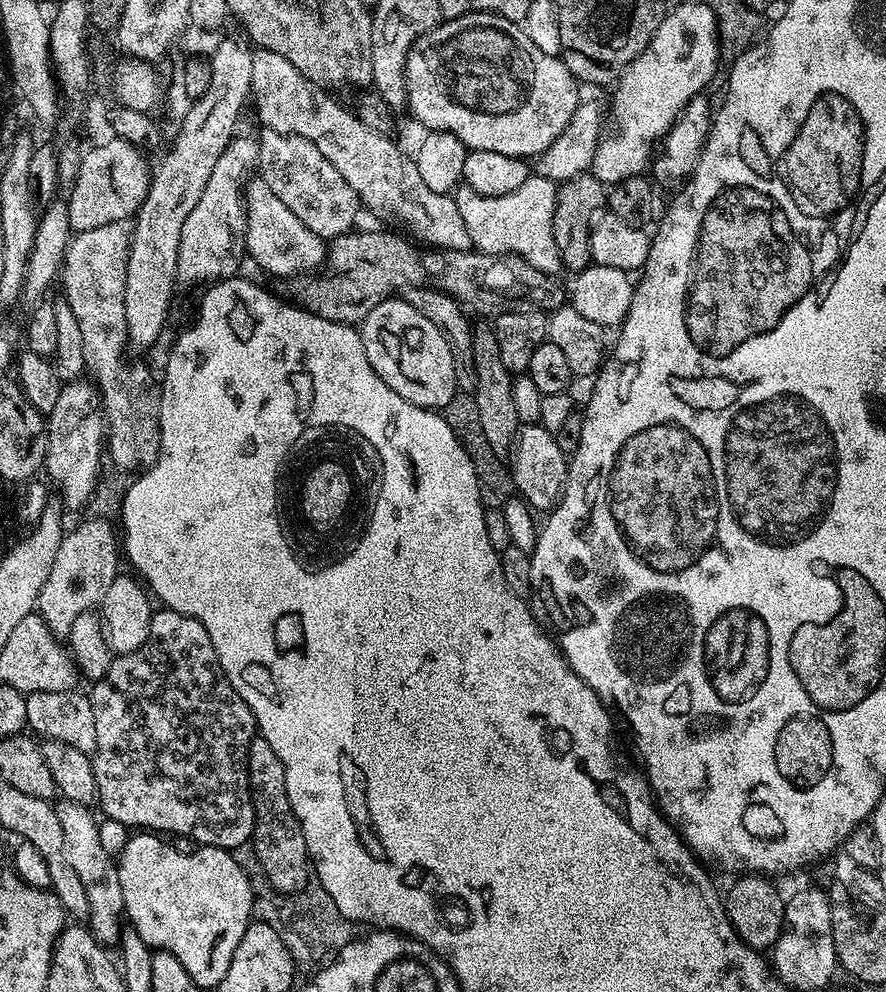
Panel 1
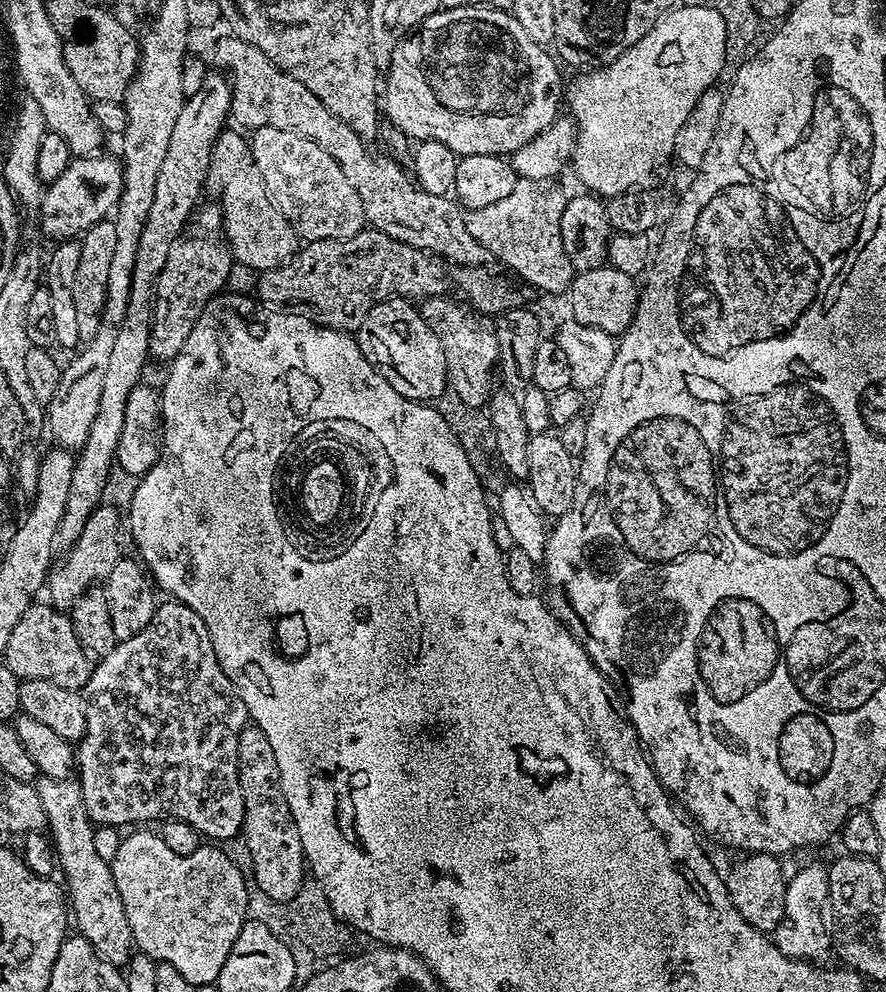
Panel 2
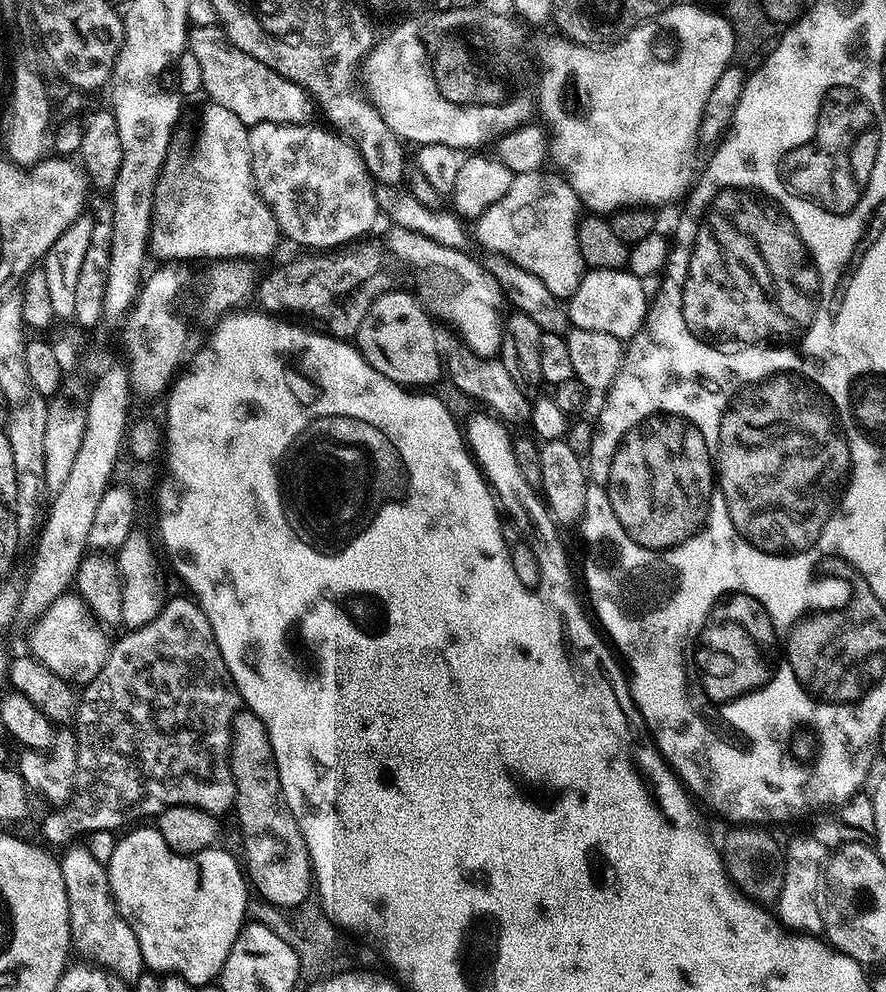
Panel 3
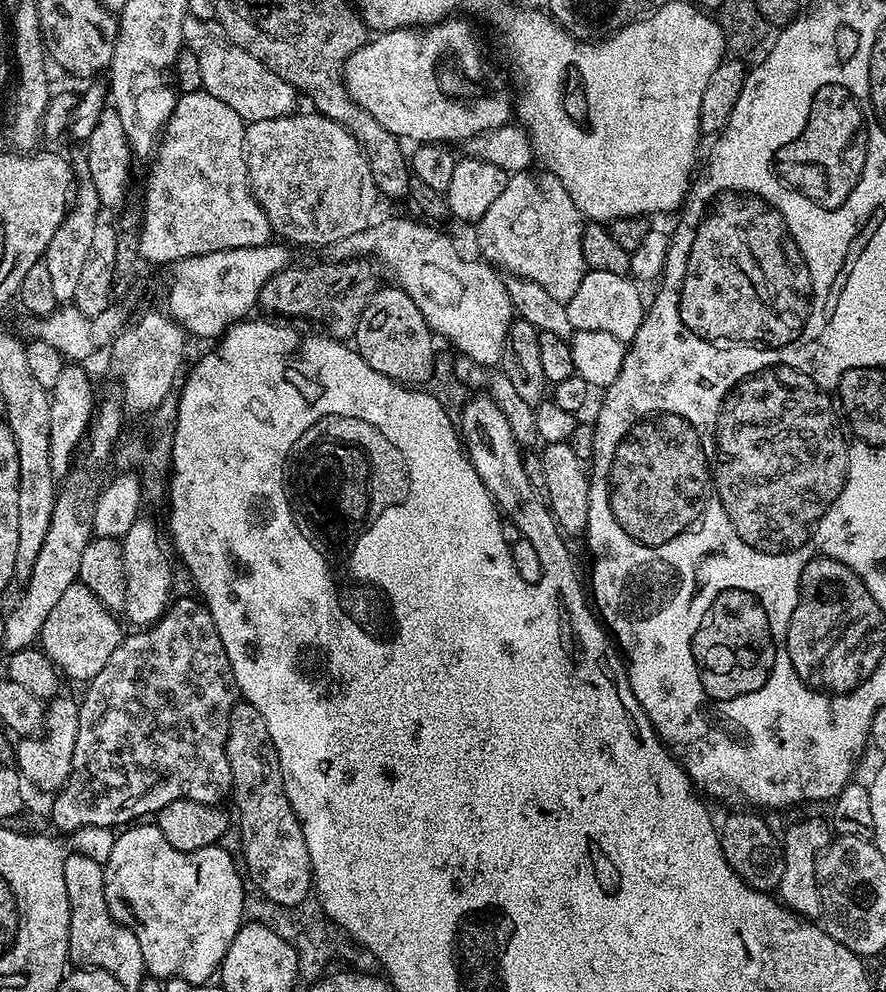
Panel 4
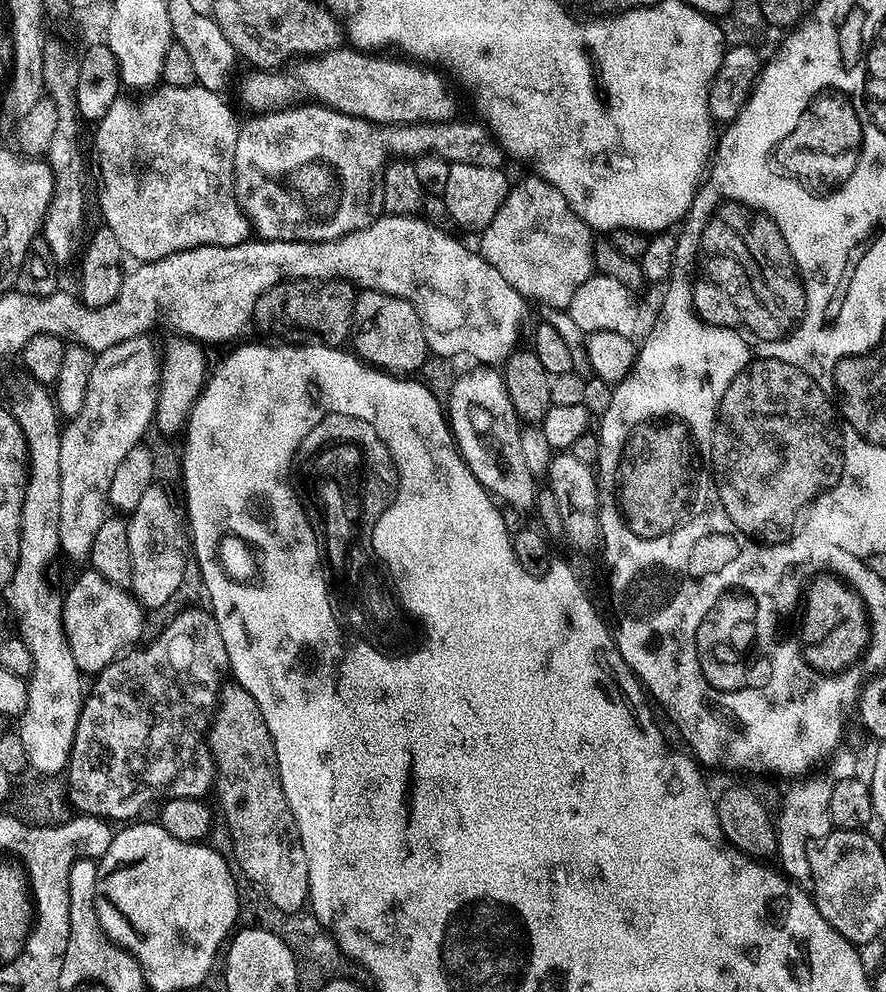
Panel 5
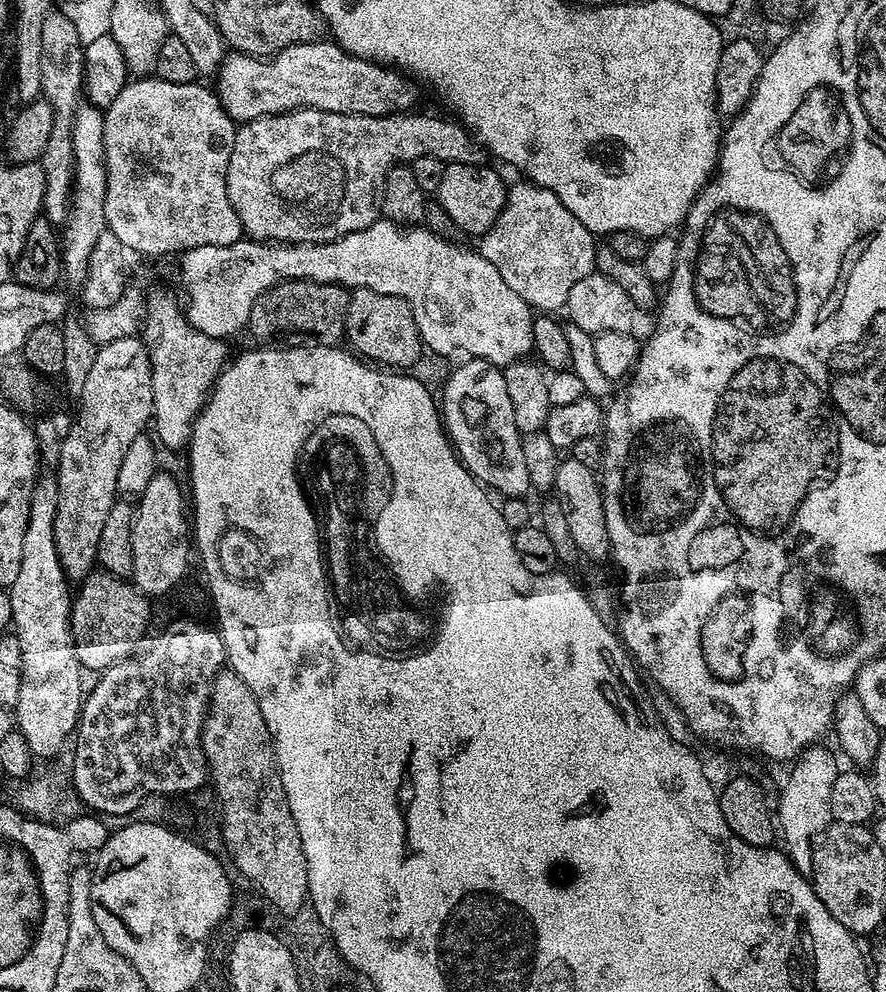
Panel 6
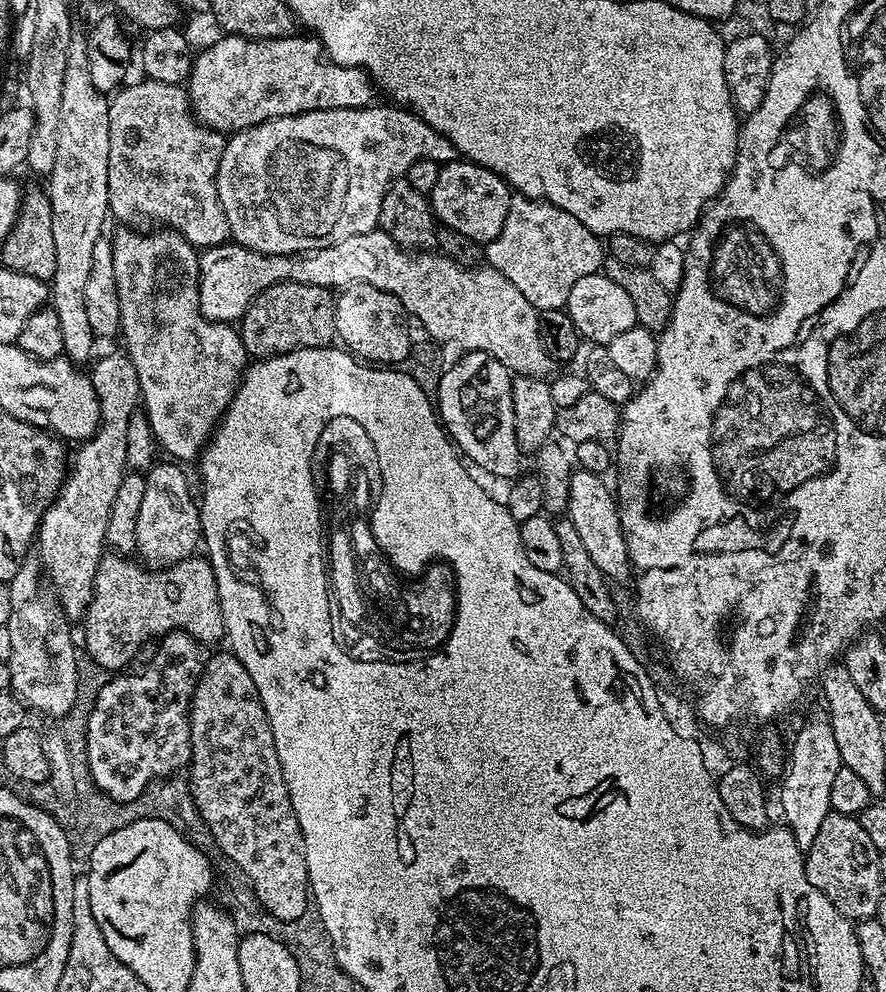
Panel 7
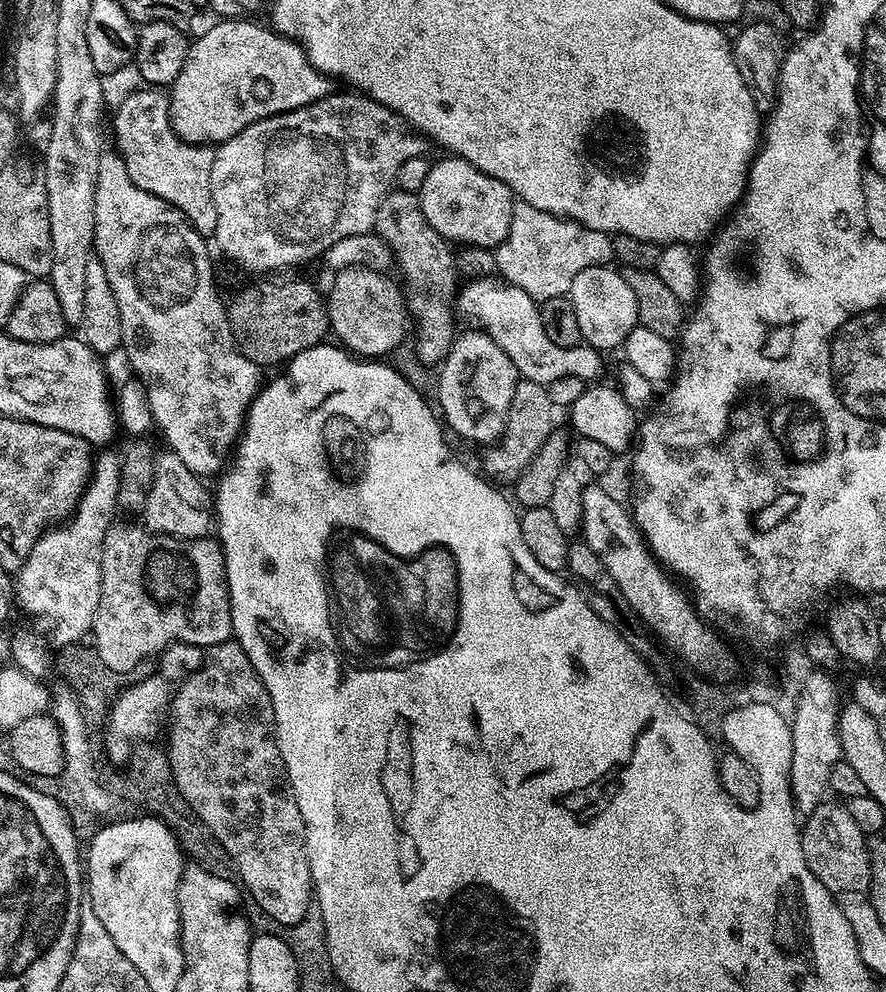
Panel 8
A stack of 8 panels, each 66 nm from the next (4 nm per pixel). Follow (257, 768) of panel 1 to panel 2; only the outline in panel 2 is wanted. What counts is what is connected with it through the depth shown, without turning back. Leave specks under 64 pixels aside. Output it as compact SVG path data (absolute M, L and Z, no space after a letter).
M249 726L242 730L242 734L238 738L238 778L240 779L240 785L242 786L242 798L244 799L244 827L242 829L242 841L244 840L244 844L246 847L248 847L248 856L250 859L252 859L252 876L251 879L254 881L256 879L256 884L258 887L260 887L260 892L264 896L269 896L270 900L272 902L275 902L277 900L294 900L298 893L303 890L304 885L306 883L306 877L304 877L304 872L306 876L306 861L304 859L304 851L302 850L302 838L298 838L298 826L294 822L294 814L290 814L290 806L286 806L286 794L282 794L282 778L278 774L278 761L276 758L276 755L274 754L274 749L270 746L270 741L267 740L266 734L262 734L262 730L260 728L257 728L255 726Z

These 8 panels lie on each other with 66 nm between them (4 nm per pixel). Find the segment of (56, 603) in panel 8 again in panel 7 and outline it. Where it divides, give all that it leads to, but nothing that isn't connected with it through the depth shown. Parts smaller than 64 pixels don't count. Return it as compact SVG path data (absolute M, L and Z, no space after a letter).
M127 355L104 356L98 360L91 365L90 377L100 403L100 426L77 447L80 449L76 453L71 453L70 471L64 477L64 485L44 511L38 529L38 559L43 575L72 622L83 617L92 601L98 562L106 552L104 539L106 522L110 522L110 506L114 506L114 494L118 494L118 486L122 486L128 468L128 420L141 403L138 374Z

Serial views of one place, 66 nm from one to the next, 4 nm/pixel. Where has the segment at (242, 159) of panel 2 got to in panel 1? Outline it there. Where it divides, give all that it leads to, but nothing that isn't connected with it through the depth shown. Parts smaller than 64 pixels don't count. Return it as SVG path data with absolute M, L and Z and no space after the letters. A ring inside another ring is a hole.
M263 178L249 179L244 189L244 209L248 212L248 225L244 235L247 255L264 272L272 276L312 274L325 263L326 244L314 230L302 226L302 221ZM320 264L320 265L319 265ZM317 267L317 268L316 268ZM299 272L304 272L300 273Z

